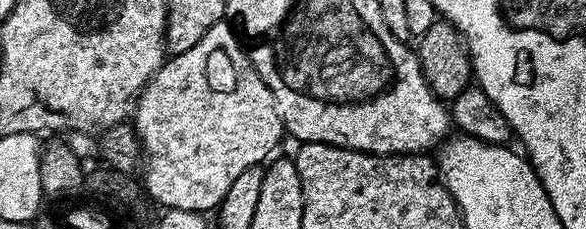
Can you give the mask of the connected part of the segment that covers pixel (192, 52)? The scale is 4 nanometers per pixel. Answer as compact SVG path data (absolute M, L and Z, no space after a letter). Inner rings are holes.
M225 20L216 22L195 48L187 48L187 52L172 55L161 63L135 99L131 125L137 131L147 159L143 189L158 207L170 210L216 211L235 179L247 172L247 168L262 165L274 153L272 150L281 134L283 138L281 112L275 96L253 67L233 27Z

